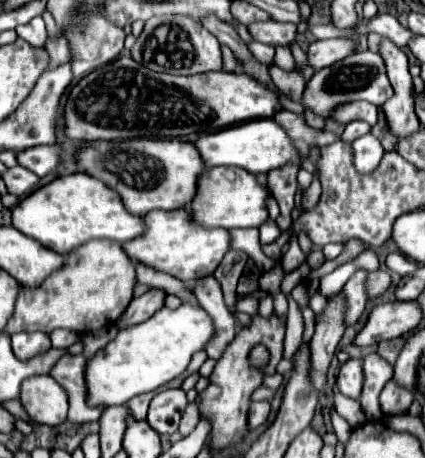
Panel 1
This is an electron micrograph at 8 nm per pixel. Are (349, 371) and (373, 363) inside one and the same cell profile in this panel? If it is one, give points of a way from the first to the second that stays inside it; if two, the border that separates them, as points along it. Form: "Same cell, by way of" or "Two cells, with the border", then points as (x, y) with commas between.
Two cells, with the border (359, 401), (364, 383), (364, 375), (361, 360)

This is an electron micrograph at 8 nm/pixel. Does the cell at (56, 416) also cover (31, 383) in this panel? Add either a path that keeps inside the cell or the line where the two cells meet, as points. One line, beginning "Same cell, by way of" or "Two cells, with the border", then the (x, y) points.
Same cell, by way of (37, 402)

